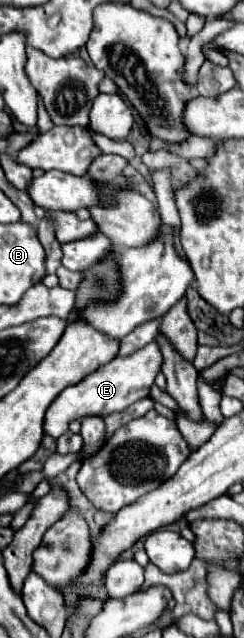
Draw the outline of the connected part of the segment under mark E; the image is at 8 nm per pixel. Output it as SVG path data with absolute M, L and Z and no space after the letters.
M156 341L144 345L142 349L134 351L132 355L114 357L110 363L106 363L100 369L86 375L80 383L66 387L58 395L58 399L54 399L54 403L50 405L50 409L46 413L46 423L44 423L46 435L58 439L60 435L64 435L68 431L68 425L72 419L82 419L88 415L106 417L106 413L122 411L122 409L126 409L126 405L132 405L140 399L150 397L150 387L154 385L154 379L160 373L160 367L162 367L162 351Z

